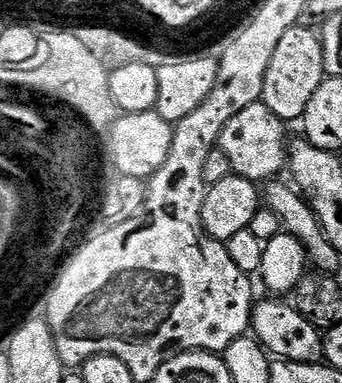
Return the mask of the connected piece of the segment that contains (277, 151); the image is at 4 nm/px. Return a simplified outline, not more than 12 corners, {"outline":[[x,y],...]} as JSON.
{"outline":[[263,100],[238,111],[218,148],[257,183],[289,164],[289,126]]}

